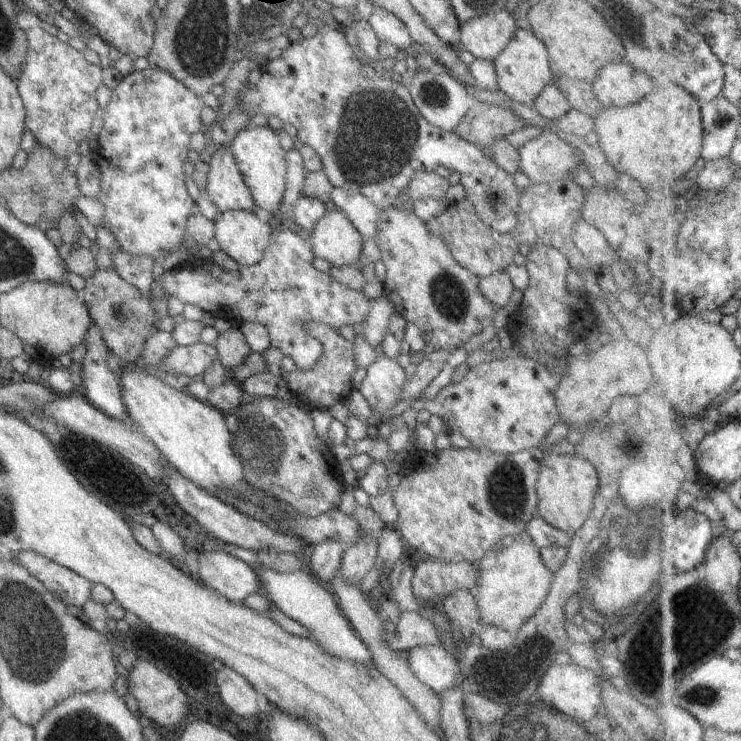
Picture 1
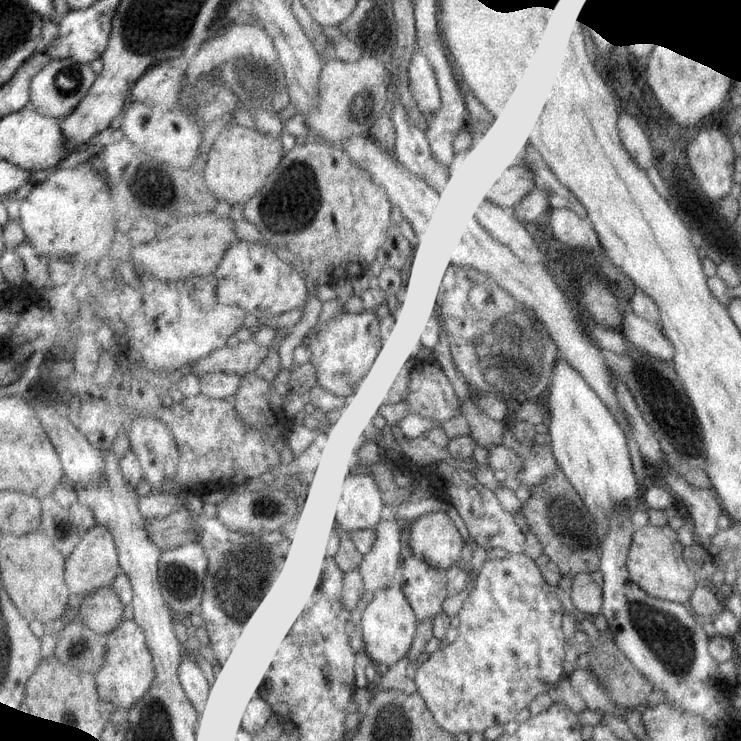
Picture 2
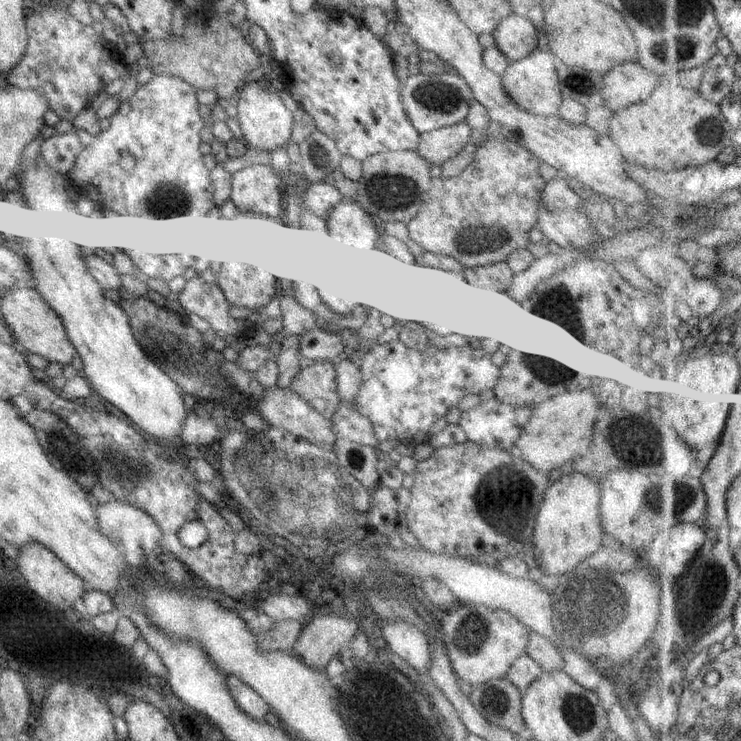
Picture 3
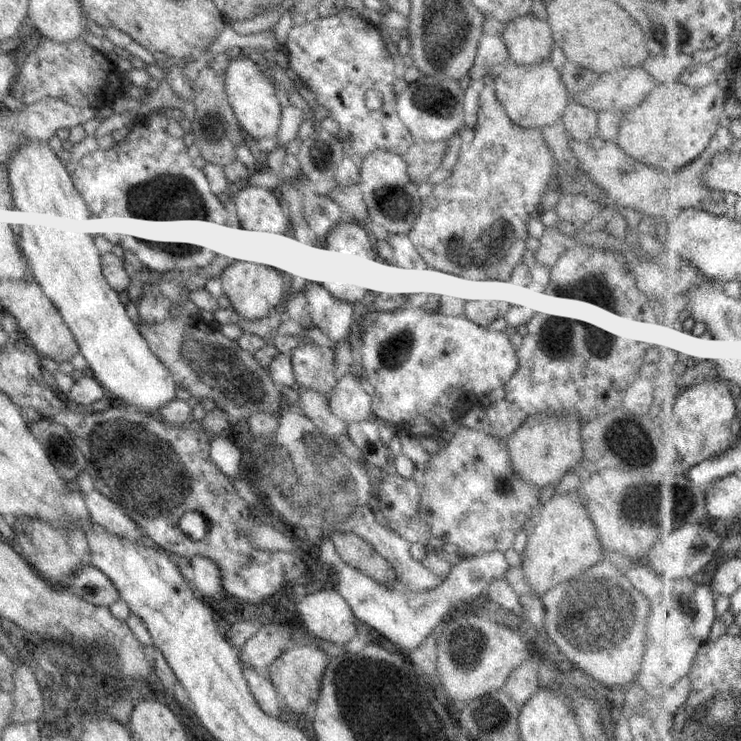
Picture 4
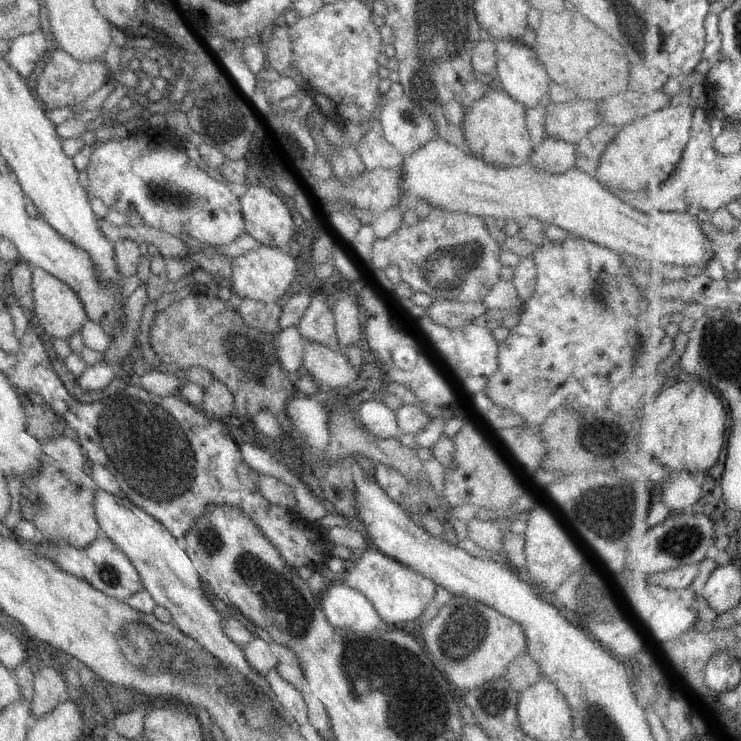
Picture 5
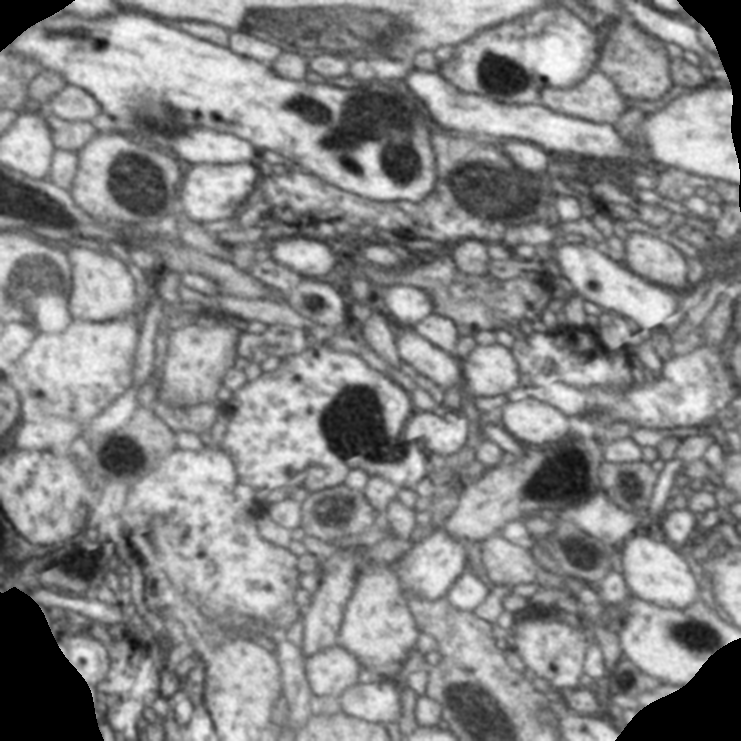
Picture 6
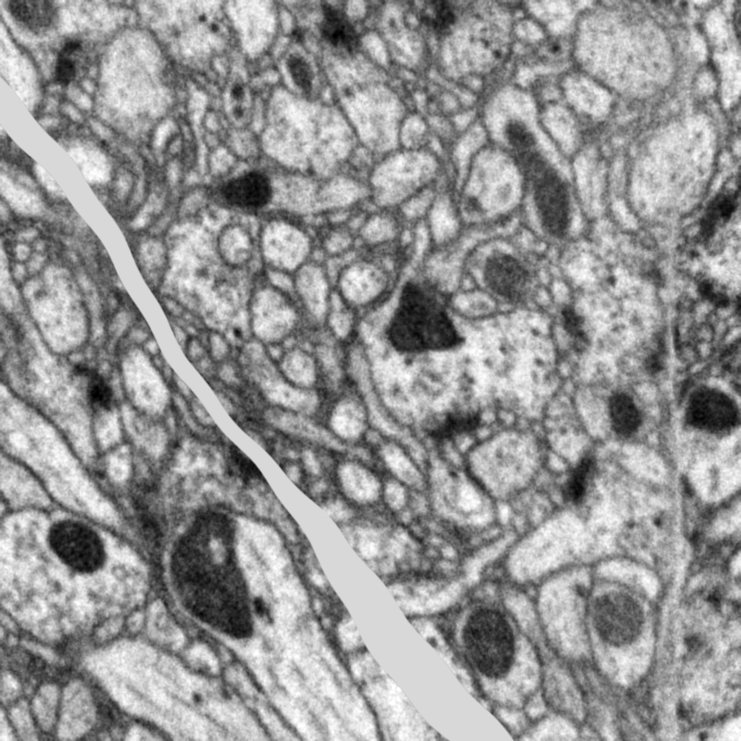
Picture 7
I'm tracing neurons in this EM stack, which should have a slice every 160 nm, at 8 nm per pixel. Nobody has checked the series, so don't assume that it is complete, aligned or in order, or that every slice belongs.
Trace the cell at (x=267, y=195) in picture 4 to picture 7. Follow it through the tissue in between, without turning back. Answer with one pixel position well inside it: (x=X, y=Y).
(x=282, y=246)

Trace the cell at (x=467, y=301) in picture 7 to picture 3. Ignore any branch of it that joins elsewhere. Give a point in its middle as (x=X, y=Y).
(x=488, y=281)

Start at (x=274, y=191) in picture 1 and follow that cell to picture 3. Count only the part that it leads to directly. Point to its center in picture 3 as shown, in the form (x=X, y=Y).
(x=265, y=122)

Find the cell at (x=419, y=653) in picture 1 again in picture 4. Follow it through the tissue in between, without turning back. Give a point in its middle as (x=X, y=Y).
(x=405, y=618)

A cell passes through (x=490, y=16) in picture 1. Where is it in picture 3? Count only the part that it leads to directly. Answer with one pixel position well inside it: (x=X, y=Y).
(x=514, y=36)

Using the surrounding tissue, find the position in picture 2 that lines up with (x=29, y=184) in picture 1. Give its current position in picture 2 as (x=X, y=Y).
(x=610, y=691)

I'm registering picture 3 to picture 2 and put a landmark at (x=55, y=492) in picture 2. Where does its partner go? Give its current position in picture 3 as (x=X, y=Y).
(x=597, y=114)

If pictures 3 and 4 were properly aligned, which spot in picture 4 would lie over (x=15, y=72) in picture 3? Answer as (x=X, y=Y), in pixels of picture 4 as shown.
(x=11, y=87)

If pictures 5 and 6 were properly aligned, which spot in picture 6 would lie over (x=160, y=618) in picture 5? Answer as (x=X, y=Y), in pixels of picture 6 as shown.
(x=424, y=49)

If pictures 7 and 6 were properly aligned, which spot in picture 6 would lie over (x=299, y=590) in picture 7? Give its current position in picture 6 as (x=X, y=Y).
(x=301, y=166)

